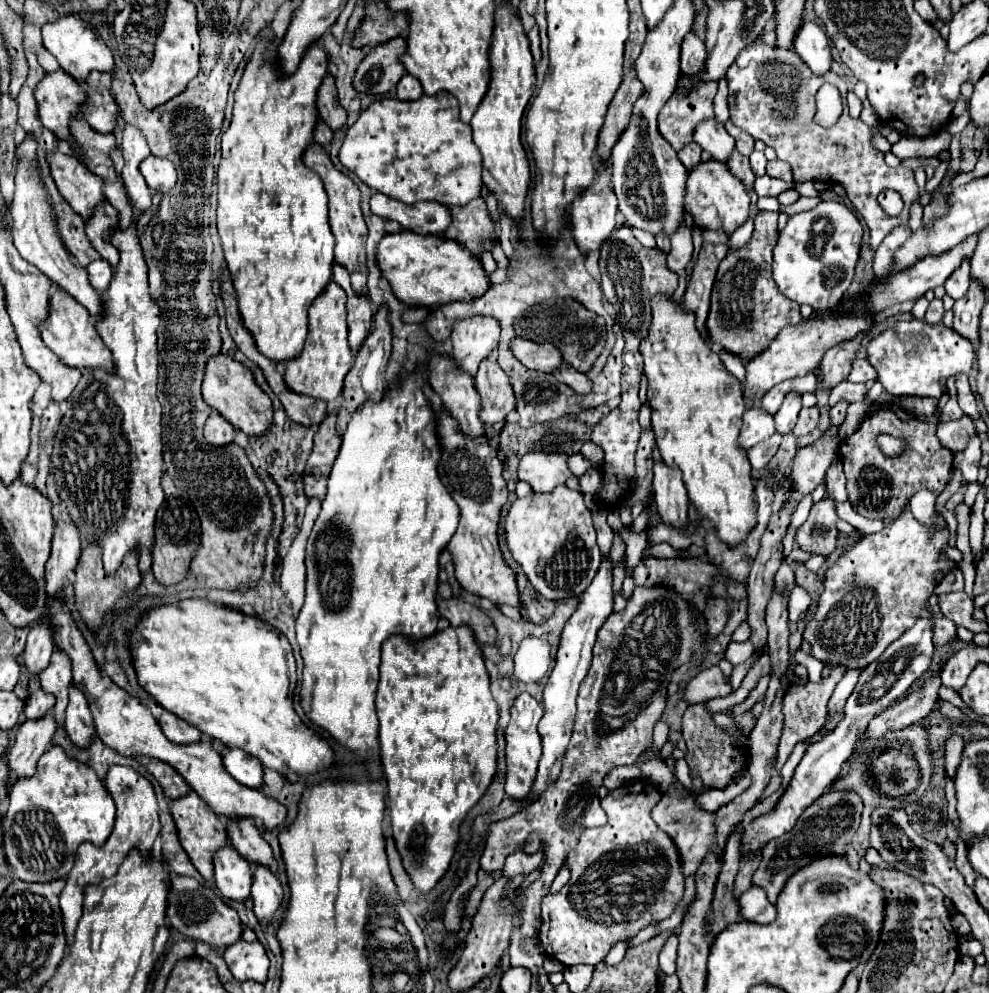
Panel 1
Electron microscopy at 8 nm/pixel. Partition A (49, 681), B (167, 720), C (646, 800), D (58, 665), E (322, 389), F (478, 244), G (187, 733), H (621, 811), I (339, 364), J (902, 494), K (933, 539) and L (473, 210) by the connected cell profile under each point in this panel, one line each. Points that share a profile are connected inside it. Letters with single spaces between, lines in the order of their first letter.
A D
B G
C H
E I
F L
J
K

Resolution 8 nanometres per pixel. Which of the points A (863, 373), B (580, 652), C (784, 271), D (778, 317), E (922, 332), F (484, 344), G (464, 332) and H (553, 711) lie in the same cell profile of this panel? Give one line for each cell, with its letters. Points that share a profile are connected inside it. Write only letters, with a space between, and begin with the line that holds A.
A
B H
C
D
E
F G

